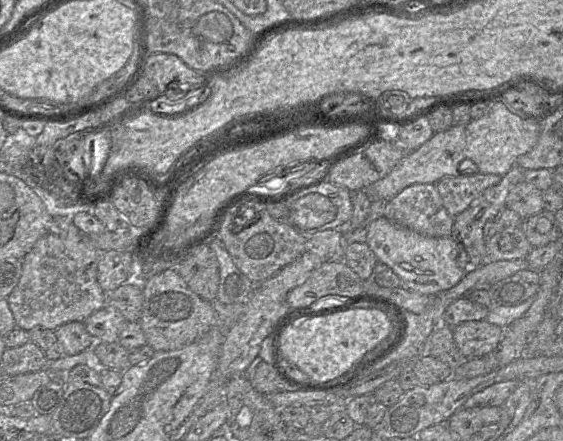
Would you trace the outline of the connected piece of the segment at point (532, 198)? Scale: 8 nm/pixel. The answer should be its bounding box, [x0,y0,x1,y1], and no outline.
[506,180,543,217]

